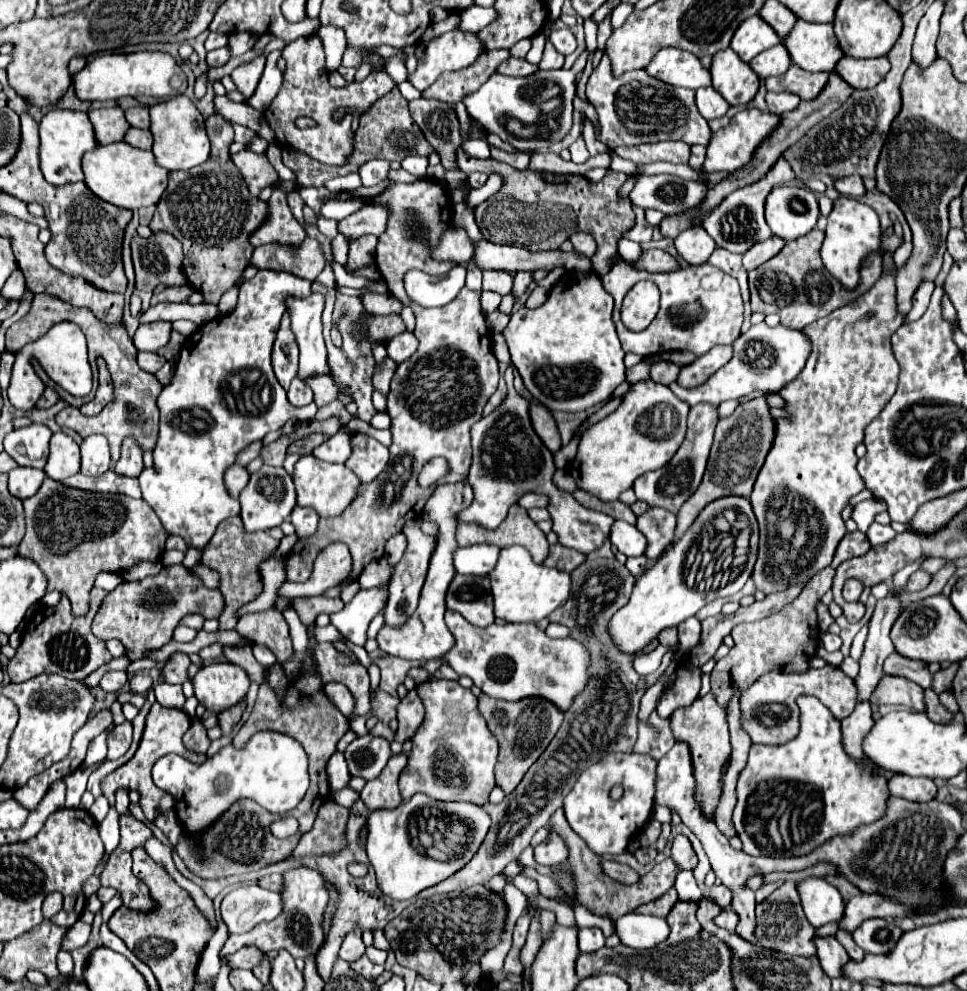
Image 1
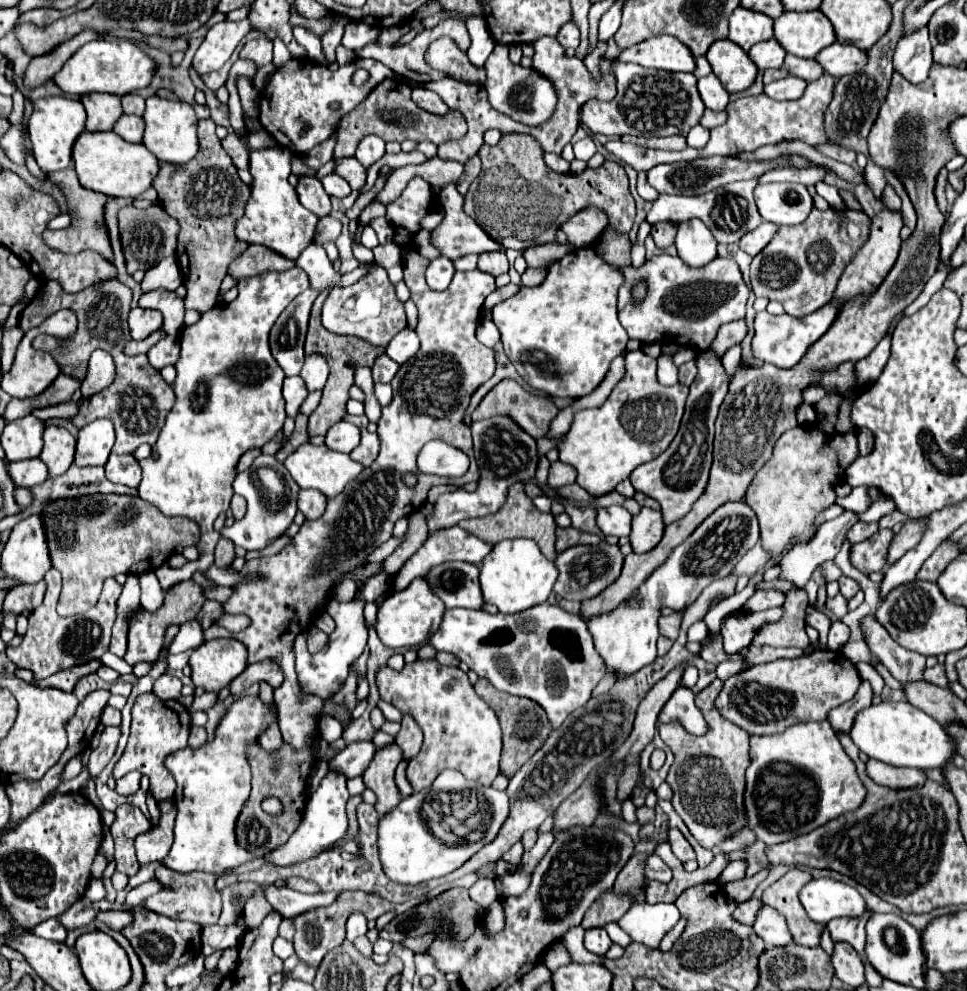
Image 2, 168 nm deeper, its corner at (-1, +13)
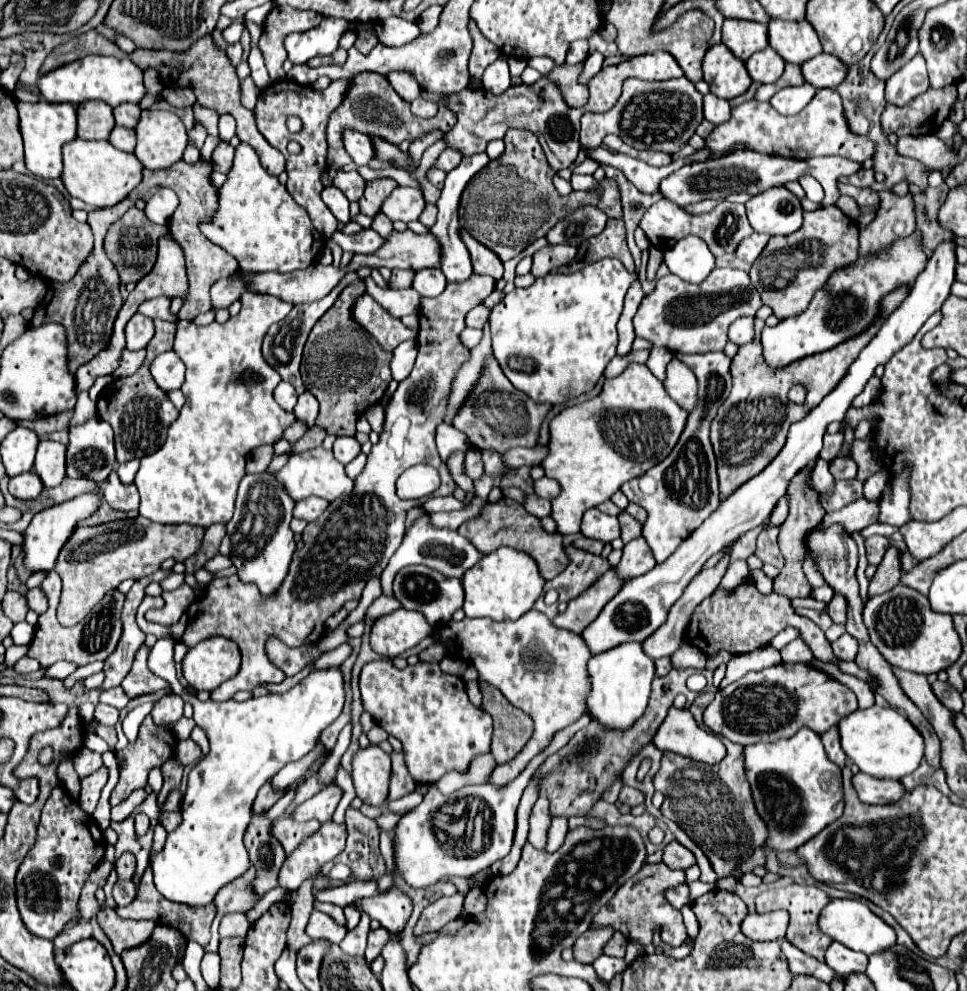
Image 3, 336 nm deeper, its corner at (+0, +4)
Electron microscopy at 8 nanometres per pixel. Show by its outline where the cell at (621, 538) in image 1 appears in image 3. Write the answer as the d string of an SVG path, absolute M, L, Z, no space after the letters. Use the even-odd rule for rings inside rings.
M588 509L582 517L580 533L584 537L610 543L616 537L620 537L620 523L618 523L618 517L610 517L598 509Z

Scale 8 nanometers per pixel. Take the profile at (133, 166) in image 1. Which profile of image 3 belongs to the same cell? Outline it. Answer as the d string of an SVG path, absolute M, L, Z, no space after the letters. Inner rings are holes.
M74 139L62 147L62 183L70 197L76 197L92 207L112 207L120 203L142 179L140 161L134 153L116 149L110 141Z

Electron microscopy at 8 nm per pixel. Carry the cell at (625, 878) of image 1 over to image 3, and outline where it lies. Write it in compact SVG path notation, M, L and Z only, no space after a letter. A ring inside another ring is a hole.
M678 885L676 889L670 889L668 891L668 901L672 903L674 909L682 909L684 905L692 905L688 885Z

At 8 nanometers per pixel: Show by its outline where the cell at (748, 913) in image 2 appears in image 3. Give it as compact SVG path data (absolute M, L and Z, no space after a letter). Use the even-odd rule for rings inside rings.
M770 911L770 913L750 913L742 923L742 931L752 941L778 941L784 939L788 929L788 913L786 911Z

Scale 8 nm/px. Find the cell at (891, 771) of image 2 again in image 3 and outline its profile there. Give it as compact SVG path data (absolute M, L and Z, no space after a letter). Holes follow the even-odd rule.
M856 773L852 777L852 785L860 797L860 801L868 805L888 805L892 801L898 801L906 791L902 783L894 779L876 779L868 777L864 773Z

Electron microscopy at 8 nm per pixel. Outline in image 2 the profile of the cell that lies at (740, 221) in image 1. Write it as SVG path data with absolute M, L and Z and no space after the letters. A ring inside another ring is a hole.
M751 178L751 180L741 180L741 182L733 182L733 184L725 184L721 188L715 188L707 194L701 196L671 196L671 194L661 194L649 214L647 214L647 222L655 224L655 222L685 222L691 218L699 218L707 224L707 228L713 232L715 240L719 244L733 244L739 242L747 232L755 230L763 218L755 206L755 198L753 198L753 190L759 184L759 178Z

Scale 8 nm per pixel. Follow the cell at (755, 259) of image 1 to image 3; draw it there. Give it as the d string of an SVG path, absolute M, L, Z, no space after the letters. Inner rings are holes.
M752 233L750 237L746 237L746 239L738 245L736 257L742 259L742 261L746 261L746 263L754 263L754 259L756 259L756 257L762 253L762 249L766 247L768 239L770 239L770 237L764 237L764 235L760 235L760 233Z

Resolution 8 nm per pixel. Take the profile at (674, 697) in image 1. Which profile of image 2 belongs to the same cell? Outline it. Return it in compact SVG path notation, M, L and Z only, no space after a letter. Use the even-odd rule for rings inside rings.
M679 686L673 696L669 698L669 702L663 706L661 714L659 714L661 722L669 722L669 720L681 720L681 724L685 724L685 728L693 734L703 734L705 728L705 720L701 716L701 712L695 706L695 694L691 688L687 686Z

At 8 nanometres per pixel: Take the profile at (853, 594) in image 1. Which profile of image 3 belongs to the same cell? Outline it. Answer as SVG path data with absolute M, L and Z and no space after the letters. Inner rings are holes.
M834 595L832 601L828 603L828 609L826 611L828 611L828 615L830 615L830 619L834 623L844 625L844 621L846 621L846 601L844 601L844 597Z

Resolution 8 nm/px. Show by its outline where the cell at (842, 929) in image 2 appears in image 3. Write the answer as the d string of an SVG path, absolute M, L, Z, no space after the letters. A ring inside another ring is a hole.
M832 943L826 951L826 959L824 959L838 975L852 975L852 973L864 973L866 965L868 965L868 957L864 957L862 953L856 953L848 947L842 947L840 943Z

